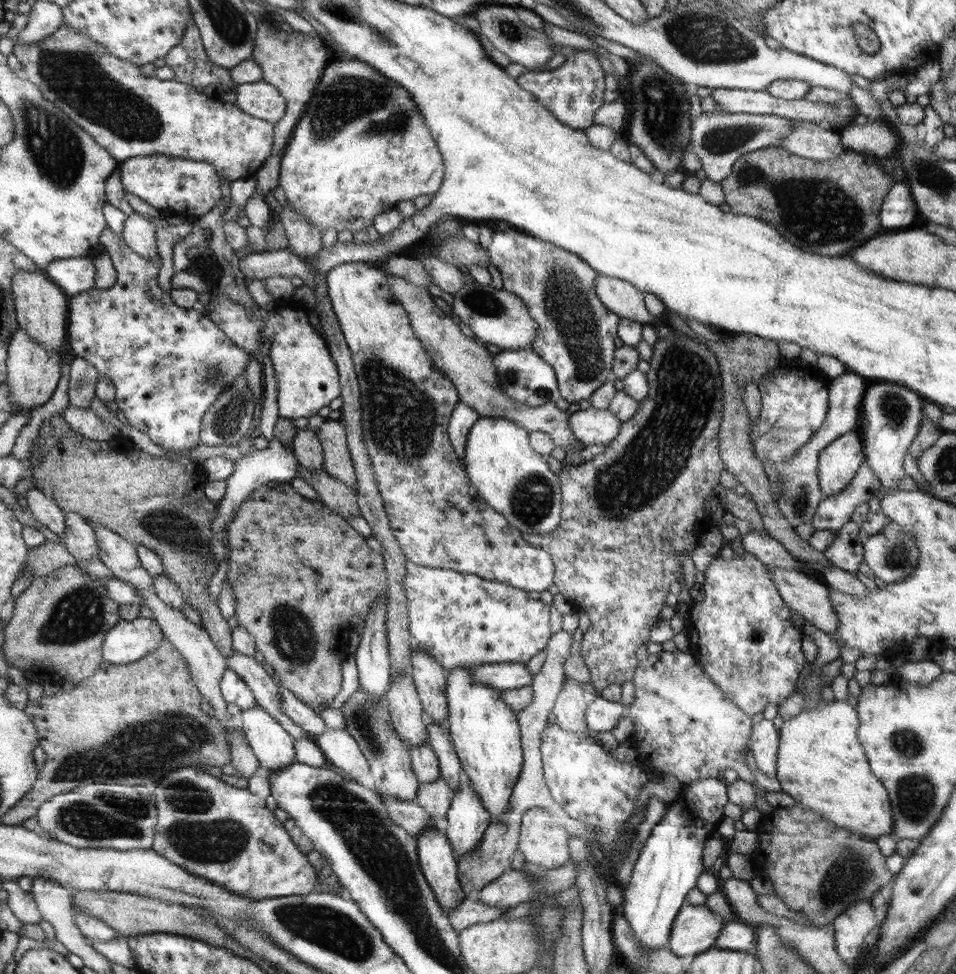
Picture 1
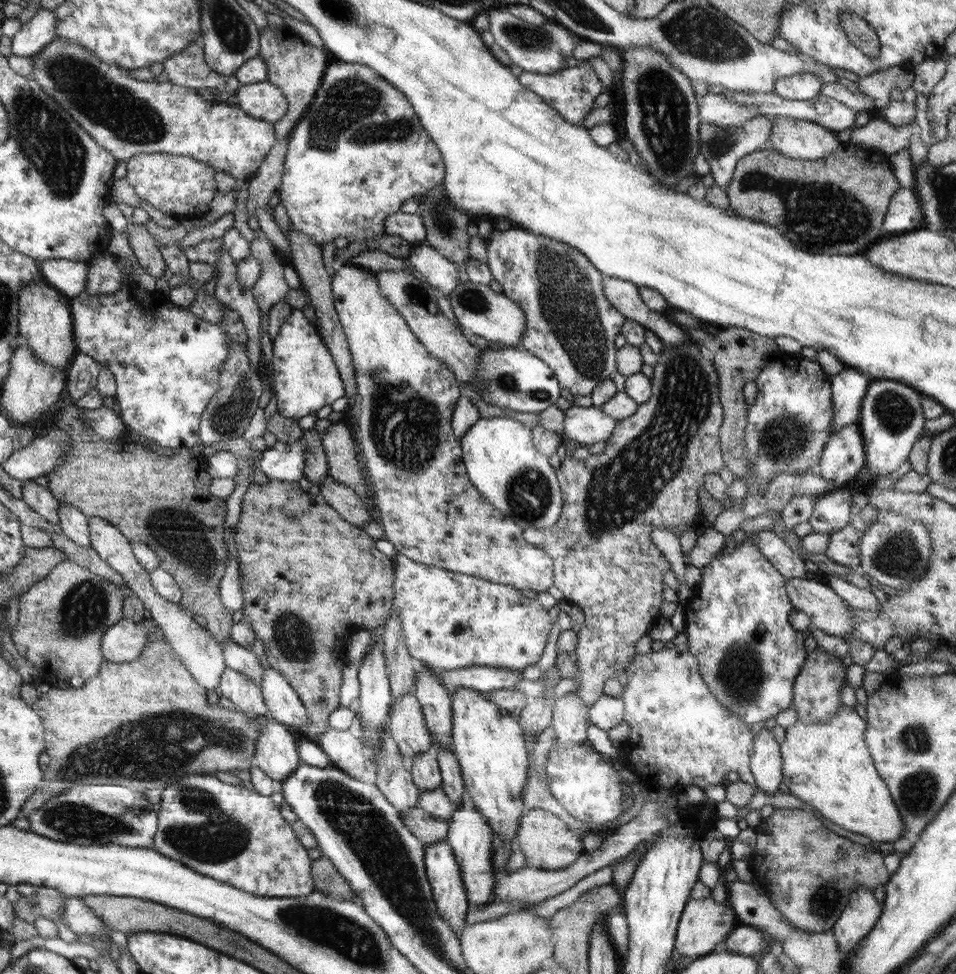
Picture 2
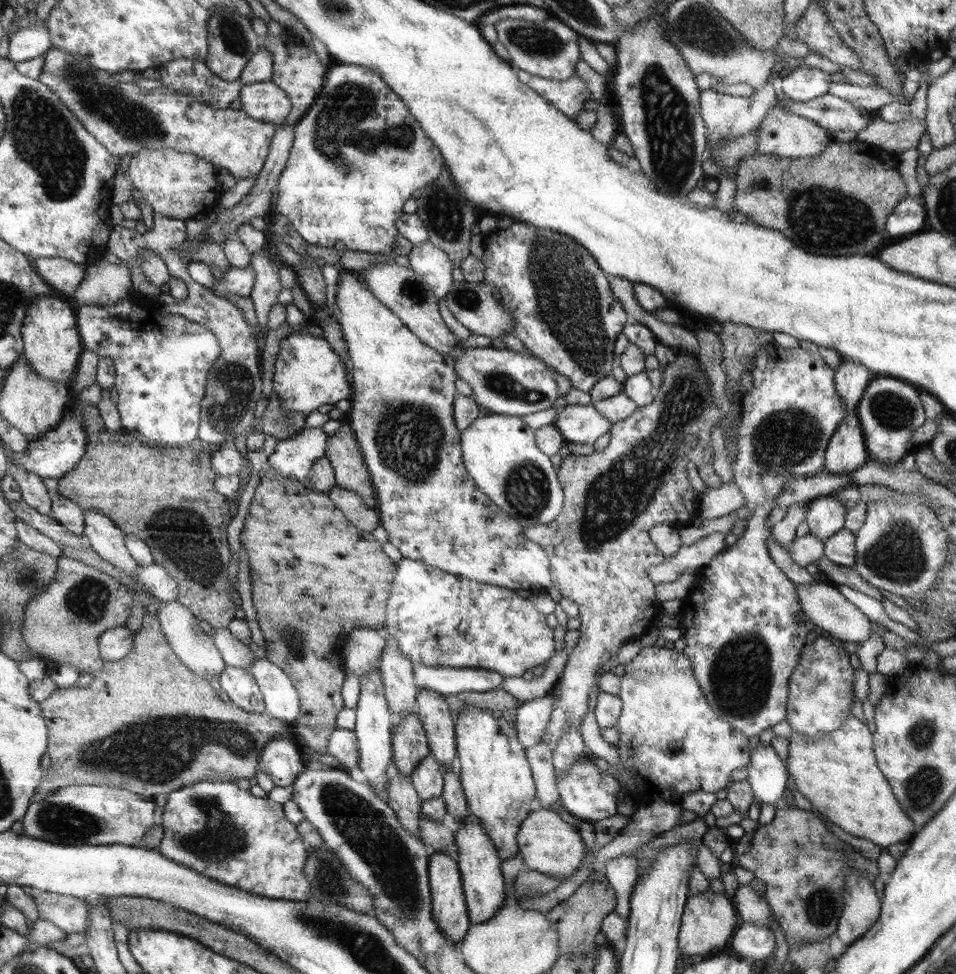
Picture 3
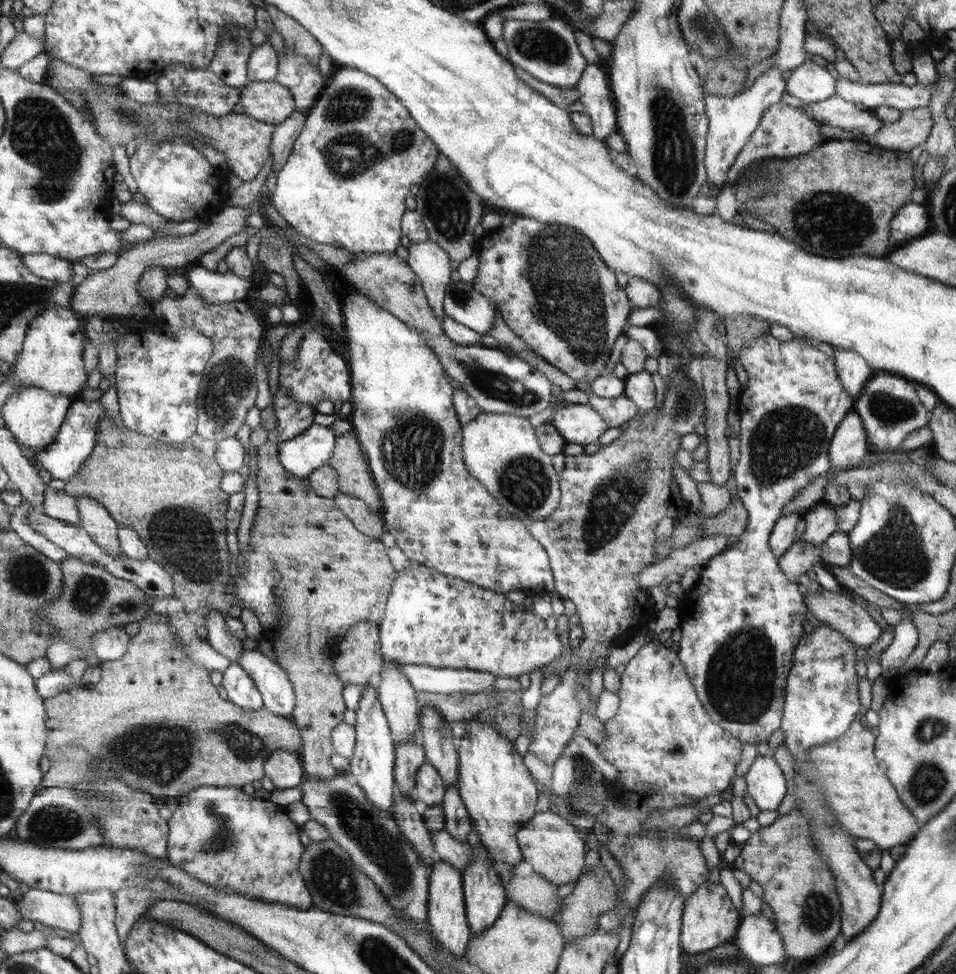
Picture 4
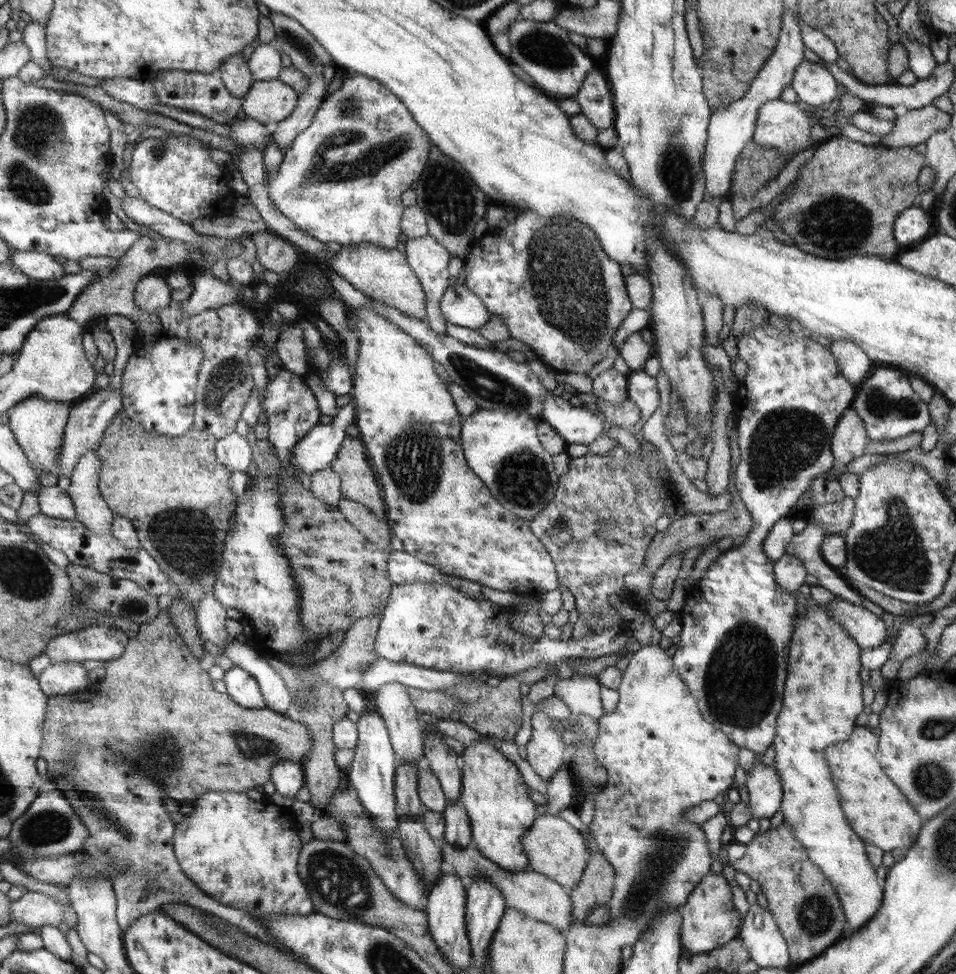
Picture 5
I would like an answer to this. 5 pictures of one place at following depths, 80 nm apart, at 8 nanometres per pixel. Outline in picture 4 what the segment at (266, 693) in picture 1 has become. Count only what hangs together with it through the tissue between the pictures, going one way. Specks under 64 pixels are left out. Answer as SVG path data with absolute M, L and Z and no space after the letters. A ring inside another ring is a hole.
M210 611L206 617L206 628L208 636L205 638L210 646L214 647L222 656L225 656L232 663L236 663L243 652L242 641L236 638L226 626L225 618L218 611Z

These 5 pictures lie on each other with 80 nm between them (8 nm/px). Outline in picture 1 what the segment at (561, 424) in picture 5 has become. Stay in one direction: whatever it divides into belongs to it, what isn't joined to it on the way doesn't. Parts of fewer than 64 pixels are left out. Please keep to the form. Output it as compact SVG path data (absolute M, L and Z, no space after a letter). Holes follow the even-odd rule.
M574 407L568 413L573 433L586 447L591 444L608 445L618 436L621 420L608 410Z

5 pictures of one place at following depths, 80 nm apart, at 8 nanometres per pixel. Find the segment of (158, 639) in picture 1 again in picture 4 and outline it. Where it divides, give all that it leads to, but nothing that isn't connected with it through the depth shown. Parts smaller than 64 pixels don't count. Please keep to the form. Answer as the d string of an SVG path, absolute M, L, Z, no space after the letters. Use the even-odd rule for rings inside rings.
M122 627L101 630L91 636L93 653L103 662L120 660L128 651L132 636Z

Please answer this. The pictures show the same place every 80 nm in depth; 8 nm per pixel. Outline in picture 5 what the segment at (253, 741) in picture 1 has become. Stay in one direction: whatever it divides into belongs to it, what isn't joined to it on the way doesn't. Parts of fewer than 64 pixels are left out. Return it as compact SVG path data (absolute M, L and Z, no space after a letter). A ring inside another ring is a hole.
M278 761L277 765L273 766L272 772L270 772L270 780L275 784L275 792L281 794L284 798L288 797L290 802L296 800L294 795L305 785L302 765L294 761Z

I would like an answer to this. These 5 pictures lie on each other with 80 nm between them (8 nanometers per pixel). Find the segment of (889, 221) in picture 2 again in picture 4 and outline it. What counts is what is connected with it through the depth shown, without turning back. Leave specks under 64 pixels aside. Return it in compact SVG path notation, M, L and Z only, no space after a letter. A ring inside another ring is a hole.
M910 201L890 219L889 229L897 244L921 237L928 228L929 214L924 203Z

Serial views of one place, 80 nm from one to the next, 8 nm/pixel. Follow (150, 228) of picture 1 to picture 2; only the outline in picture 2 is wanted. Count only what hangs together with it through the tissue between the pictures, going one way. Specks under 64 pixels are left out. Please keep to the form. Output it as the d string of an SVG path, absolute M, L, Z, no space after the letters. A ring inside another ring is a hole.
M130 223L127 226L129 245L138 262L156 279L164 274L166 261L160 249L155 245L153 236L143 224Z

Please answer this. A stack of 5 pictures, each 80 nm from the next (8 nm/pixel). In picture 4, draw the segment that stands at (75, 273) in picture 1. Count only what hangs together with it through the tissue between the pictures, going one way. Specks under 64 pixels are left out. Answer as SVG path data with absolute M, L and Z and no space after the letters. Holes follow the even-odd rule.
M21 254L26 266L40 278L49 281L70 282L74 278L75 264L48 254Z

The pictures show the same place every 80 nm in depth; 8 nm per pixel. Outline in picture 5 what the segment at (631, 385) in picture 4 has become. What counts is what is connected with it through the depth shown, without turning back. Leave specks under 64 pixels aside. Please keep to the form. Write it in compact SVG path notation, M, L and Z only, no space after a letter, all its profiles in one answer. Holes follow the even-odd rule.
M634 371L627 375L628 399L632 400L642 412L638 425L646 422L659 406L659 390L656 378L648 376L646 372Z

